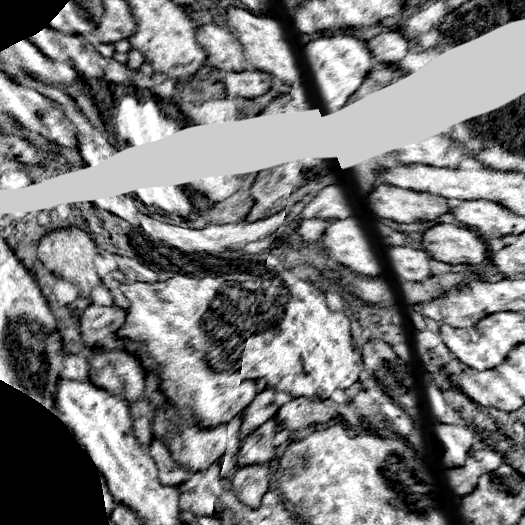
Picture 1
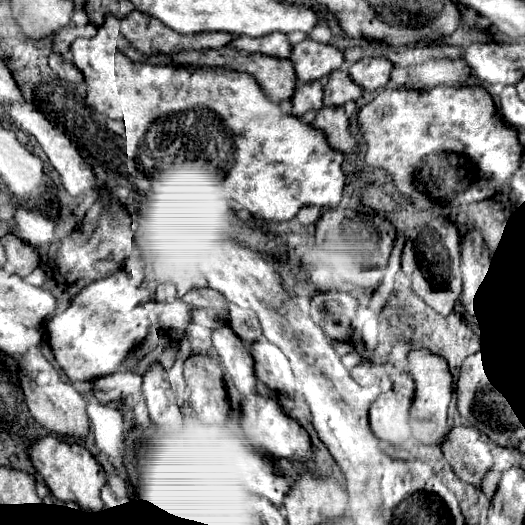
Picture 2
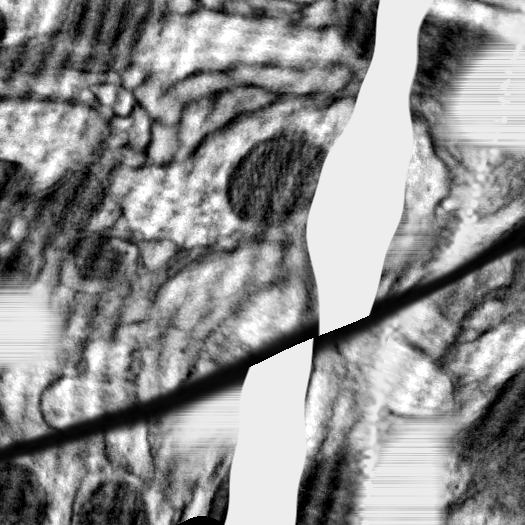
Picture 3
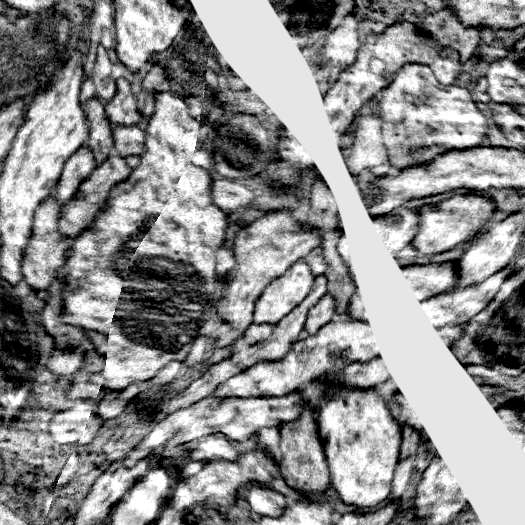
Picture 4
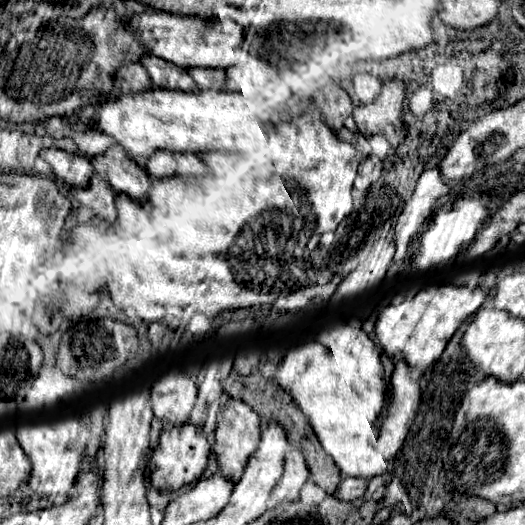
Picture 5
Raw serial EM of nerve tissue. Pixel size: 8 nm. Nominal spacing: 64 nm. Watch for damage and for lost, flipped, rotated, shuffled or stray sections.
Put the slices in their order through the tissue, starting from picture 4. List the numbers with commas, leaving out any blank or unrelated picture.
4, 3, 5, 1, 2

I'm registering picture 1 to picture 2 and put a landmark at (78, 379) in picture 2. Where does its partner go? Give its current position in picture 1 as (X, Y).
(362, 44)

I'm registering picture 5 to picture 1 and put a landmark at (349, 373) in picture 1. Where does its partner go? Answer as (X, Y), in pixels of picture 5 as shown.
(120, 295)

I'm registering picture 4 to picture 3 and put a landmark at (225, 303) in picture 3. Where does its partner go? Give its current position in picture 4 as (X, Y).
(283, 259)

